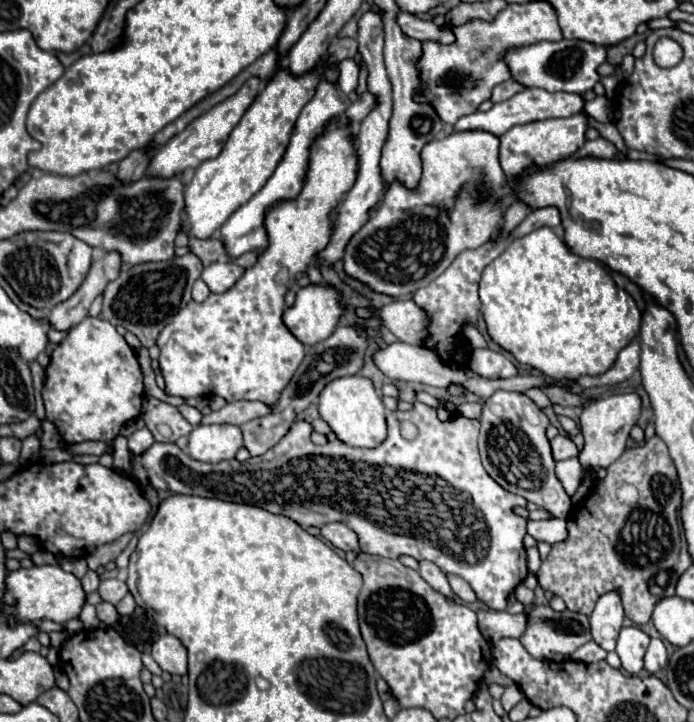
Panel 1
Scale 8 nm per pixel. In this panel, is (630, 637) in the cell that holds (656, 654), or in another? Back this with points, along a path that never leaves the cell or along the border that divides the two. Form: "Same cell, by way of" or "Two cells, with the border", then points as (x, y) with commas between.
Two cells, with the border (644, 672), (644, 656), (646, 650), (648, 649), (649, 643), (651, 642), (651, 637)

